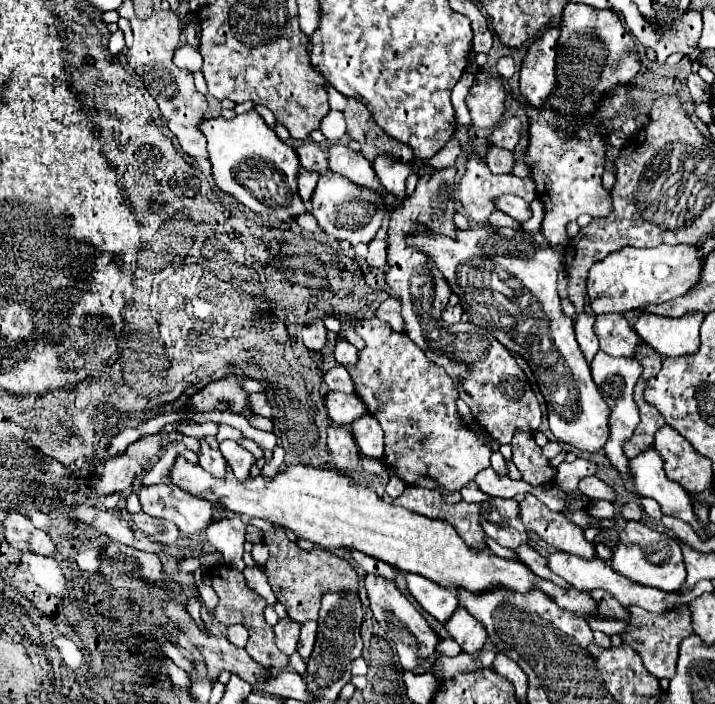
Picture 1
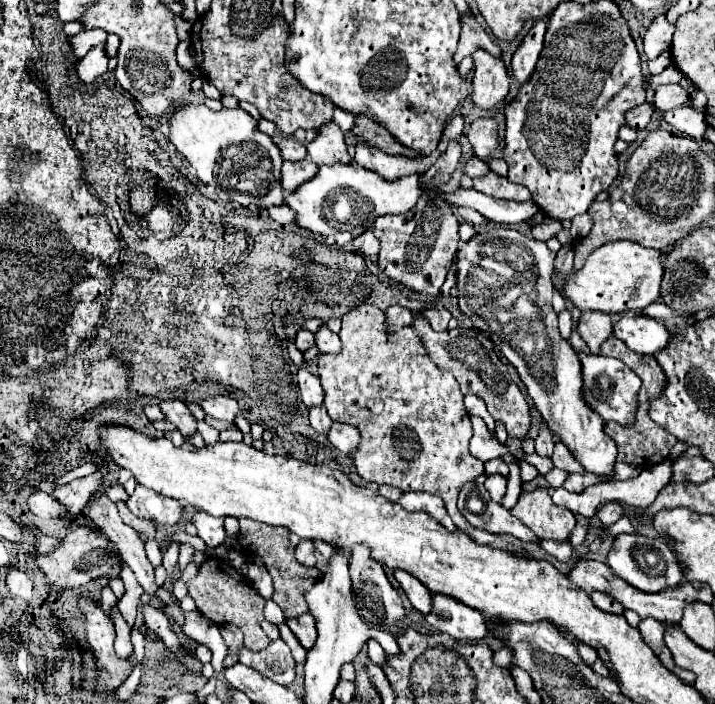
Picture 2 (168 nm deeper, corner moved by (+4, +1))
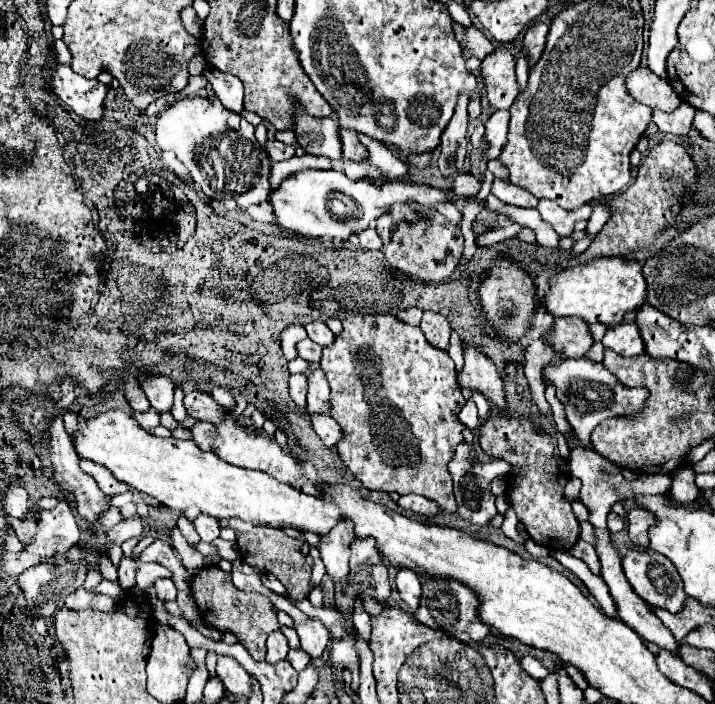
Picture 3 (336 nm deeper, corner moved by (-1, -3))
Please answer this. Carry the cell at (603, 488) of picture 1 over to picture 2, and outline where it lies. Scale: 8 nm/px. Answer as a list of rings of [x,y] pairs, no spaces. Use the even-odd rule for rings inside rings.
[[[553,468],[545,475],[545,479],[554,489],[557,489],[562,487],[568,475],[569,473],[566,471],[563,471],[559,468]]]

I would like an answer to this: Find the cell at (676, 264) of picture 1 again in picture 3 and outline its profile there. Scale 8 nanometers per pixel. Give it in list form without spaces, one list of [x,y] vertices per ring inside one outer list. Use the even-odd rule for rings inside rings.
[[[600,257],[590,261],[588,265],[574,265],[568,267],[556,275],[550,277],[550,291],[544,295],[542,305],[546,307],[548,313],[554,317],[566,317],[566,315],[576,315],[582,317],[588,323],[604,323],[604,325],[618,325],[624,319],[624,313],[638,311],[646,303],[646,281],[642,273],[642,263],[636,259],[626,259],[626,257]]]

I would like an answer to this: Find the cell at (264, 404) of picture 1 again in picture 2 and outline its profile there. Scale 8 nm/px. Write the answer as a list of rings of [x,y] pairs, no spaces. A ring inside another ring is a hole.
[[[223,395],[203,399],[203,401],[199,401],[199,405],[201,405],[201,409],[203,409],[207,415],[211,415],[213,419],[229,421],[229,423],[233,423],[235,415],[241,411],[241,409],[239,409],[239,403],[237,403],[235,399],[223,397]]]

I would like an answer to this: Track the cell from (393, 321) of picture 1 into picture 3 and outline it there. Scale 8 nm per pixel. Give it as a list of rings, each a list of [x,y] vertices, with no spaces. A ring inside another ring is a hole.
[[[402,309],[398,311],[398,315],[404,323],[410,323],[410,325],[420,325],[420,319],[422,319],[422,309]]]

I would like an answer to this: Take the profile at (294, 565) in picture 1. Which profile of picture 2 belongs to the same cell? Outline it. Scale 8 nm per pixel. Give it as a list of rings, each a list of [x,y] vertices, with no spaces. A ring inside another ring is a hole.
[[[239,519],[239,545],[241,551],[251,553],[255,557],[259,557],[263,561],[263,565],[267,567],[267,571],[273,577],[273,587],[275,587],[275,595],[273,601],[283,609],[285,617],[299,617],[303,613],[307,613],[307,603],[303,599],[303,595],[317,583],[319,579],[319,571],[317,569],[307,569],[303,567],[297,559],[295,559],[295,547],[289,543],[289,531],[283,527],[271,527],[259,521],[251,521],[251,519]]]

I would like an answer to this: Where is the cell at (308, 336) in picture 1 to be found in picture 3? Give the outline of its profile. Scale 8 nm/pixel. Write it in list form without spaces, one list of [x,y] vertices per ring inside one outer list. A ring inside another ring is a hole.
[[[304,339],[296,345],[296,351],[302,359],[310,361],[310,363],[318,363],[320,361],[320,355],[322,355],[322,347],[316,345],[312,339]]]

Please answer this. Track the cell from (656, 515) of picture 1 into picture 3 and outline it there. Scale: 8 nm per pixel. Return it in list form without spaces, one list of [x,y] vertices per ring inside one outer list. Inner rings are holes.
[[[586,357],[582,359],[564,359],[564,361],[554,361],[544,369],[544,379],[556,385],[556,395],[560,403],[566,409],[566,417],[576,431],[576,437],[582,441],[590,441],[590,433],[596,425],[600,425],[606,419],[614,417],[634,417],[638,415],[646,401],[648,401],[648,389],[646,387],[626,387],[622,385],[616,375],[612,375],[602,363],[588,361]]]

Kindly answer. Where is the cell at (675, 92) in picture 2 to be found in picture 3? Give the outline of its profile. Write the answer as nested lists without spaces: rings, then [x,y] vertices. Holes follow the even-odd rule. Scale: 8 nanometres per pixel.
[[[642,67],[632,71],[632,75],[628,77],[628,91],[642,105],[648,105],[652,109],[662,109],[668,113],[682,103],[680,97],[676,97],[676,91],[672,89],[668,79],[660,79],[650,69]]]

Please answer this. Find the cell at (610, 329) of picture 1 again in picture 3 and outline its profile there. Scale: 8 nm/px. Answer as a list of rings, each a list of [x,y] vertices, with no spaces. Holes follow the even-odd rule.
[[[558,317],[556,329],[550,333],[550,341],[554,343],[556,353],[564,349],[566,357],[580,359],[594,345],[594,337],[590,325],[580,317]]]

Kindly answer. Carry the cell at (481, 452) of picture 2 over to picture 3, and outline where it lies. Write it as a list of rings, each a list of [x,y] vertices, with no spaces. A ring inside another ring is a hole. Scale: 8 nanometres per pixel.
[[[472,399],[466,401],[464,409],[460,411],[460,421],[464,421],[464,425],[468,425],[470,429],[478,429],[480,427],[480,419],[478,419],[478,411]]]

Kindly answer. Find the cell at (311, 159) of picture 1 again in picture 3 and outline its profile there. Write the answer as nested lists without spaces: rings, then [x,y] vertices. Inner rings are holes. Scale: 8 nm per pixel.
[[[268,141],[266,143],[266,149],[268,149],[268,155],[274,159],[274,161],[286,161],[286,159],[292,159],[296,155],[296,147],[294,145],[286,145],[286,143],[280,143],[280,141]]]

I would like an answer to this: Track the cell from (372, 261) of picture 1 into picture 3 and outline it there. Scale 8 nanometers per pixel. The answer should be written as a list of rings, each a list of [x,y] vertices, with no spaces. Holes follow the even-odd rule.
[[[374,227],[364,229],[364,233],[358,233],[358,239],[360,239],[360,247],[366,251],[380,251],[382,249],[382,241],[380,241]]]

